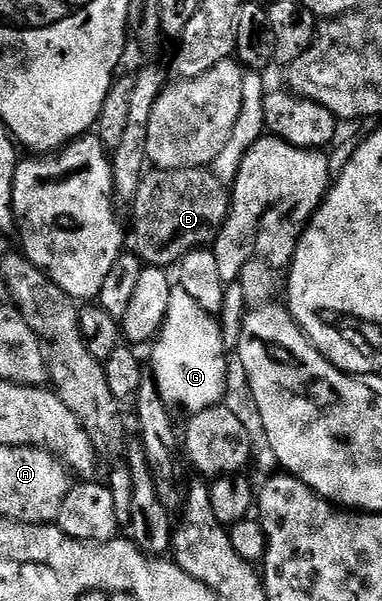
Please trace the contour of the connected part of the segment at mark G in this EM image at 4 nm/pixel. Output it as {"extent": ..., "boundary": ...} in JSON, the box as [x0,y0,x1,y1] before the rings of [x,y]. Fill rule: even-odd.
{"extent":[150,285,229,413],"boundary":[[[177,285],[171,288],[169,313],[165,313],[163,327],[151,349],[150,374],[161,397],[172,408],[180,407],[186,413],[194,413],[224,402],[229,351],[223,346],[220,322],[205,313],[205,309]]]}

